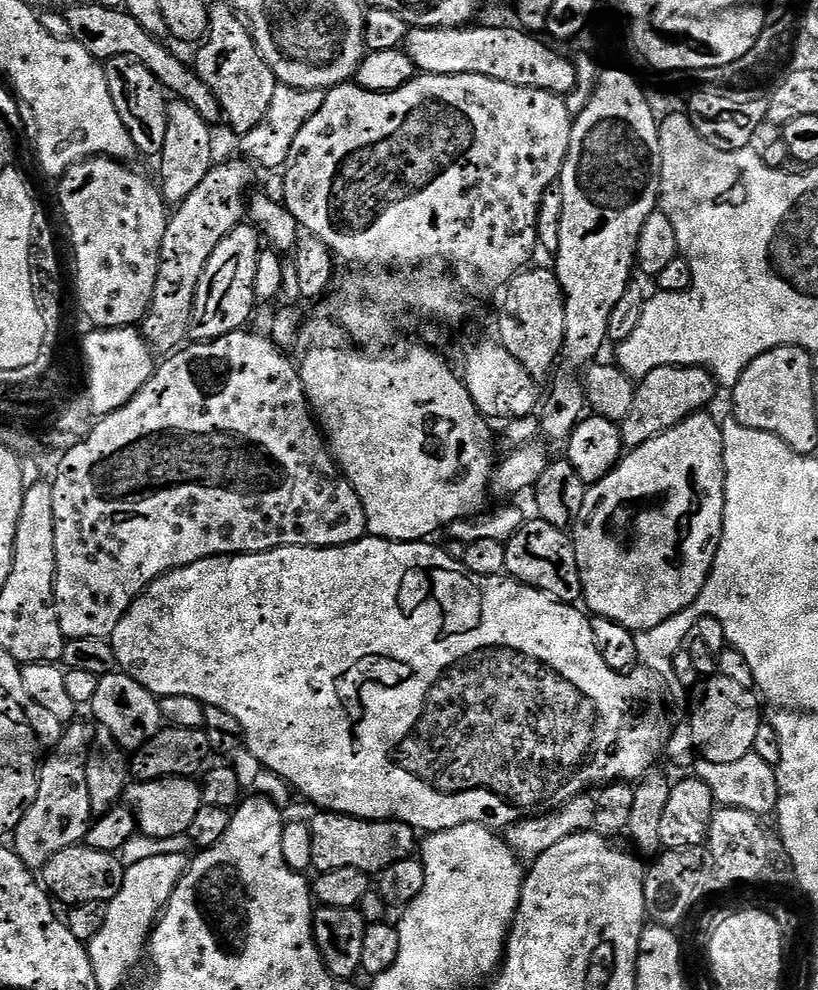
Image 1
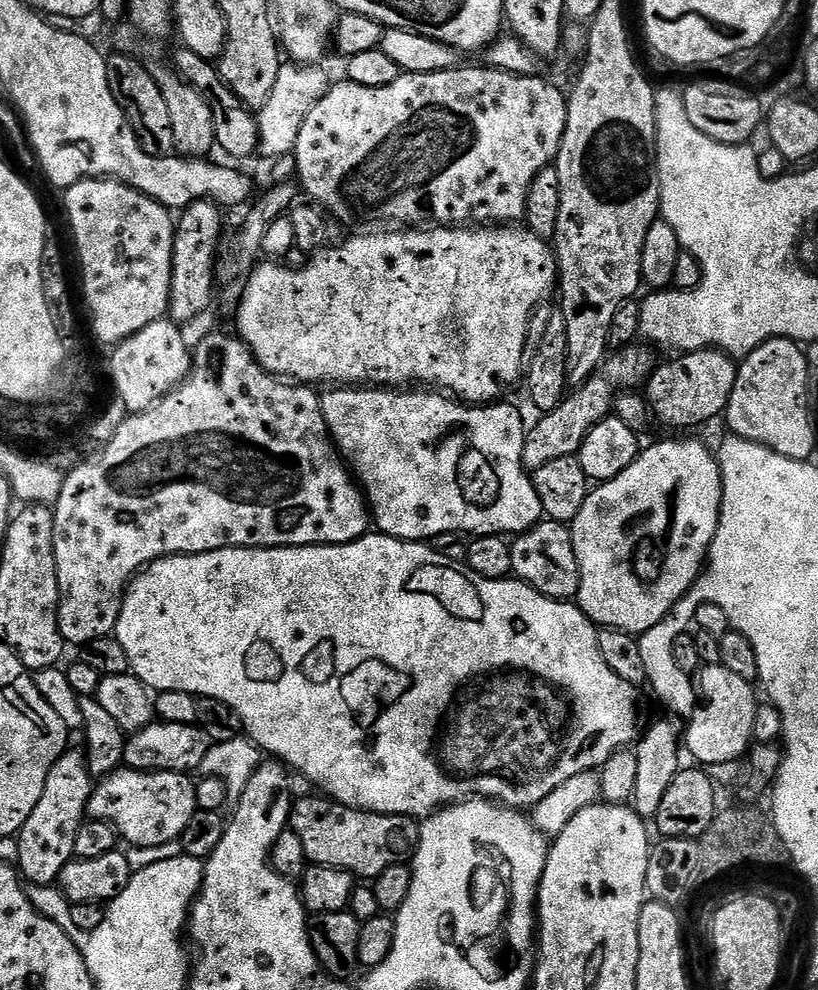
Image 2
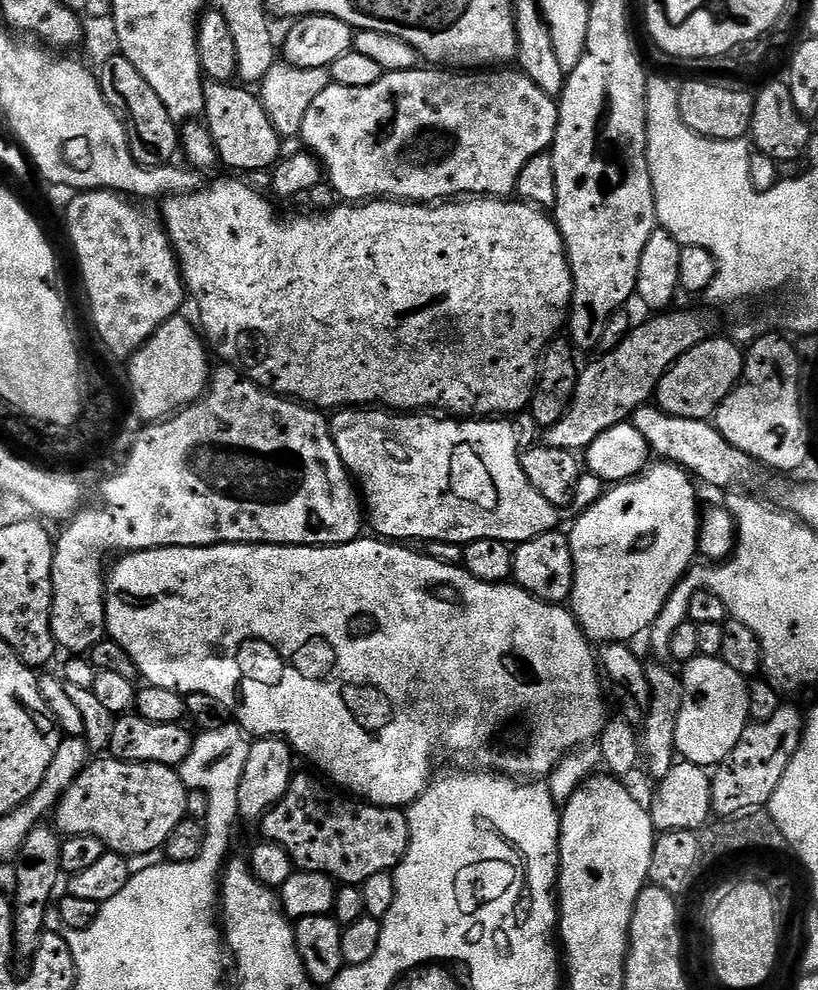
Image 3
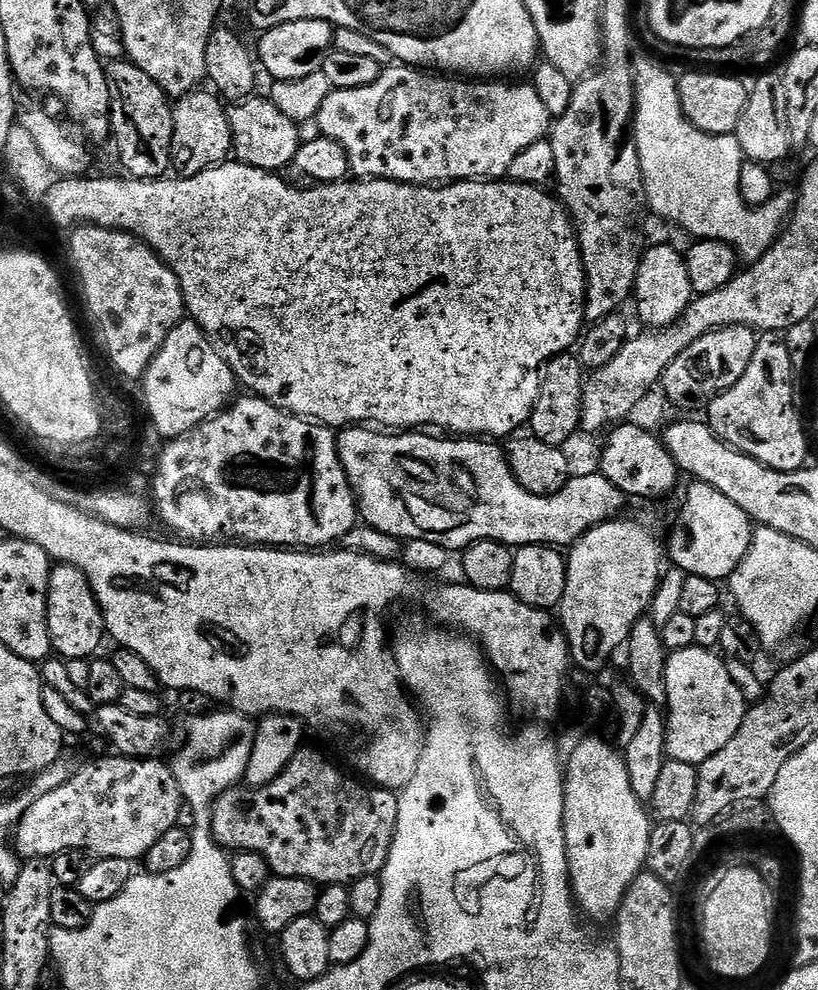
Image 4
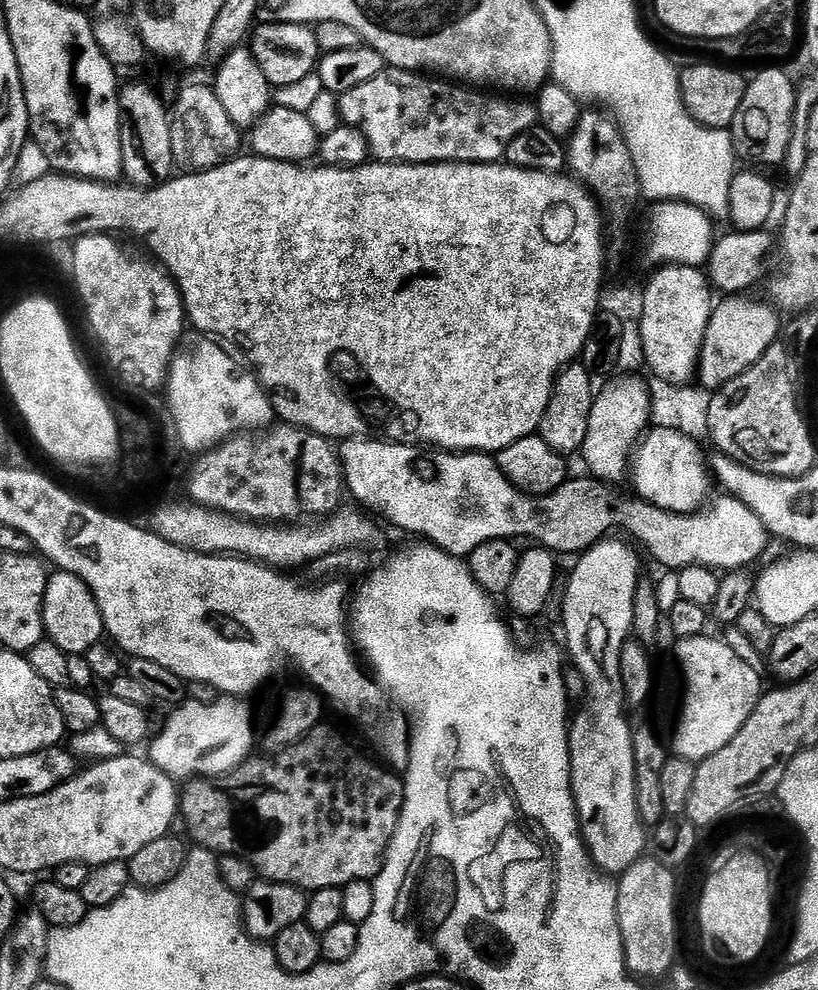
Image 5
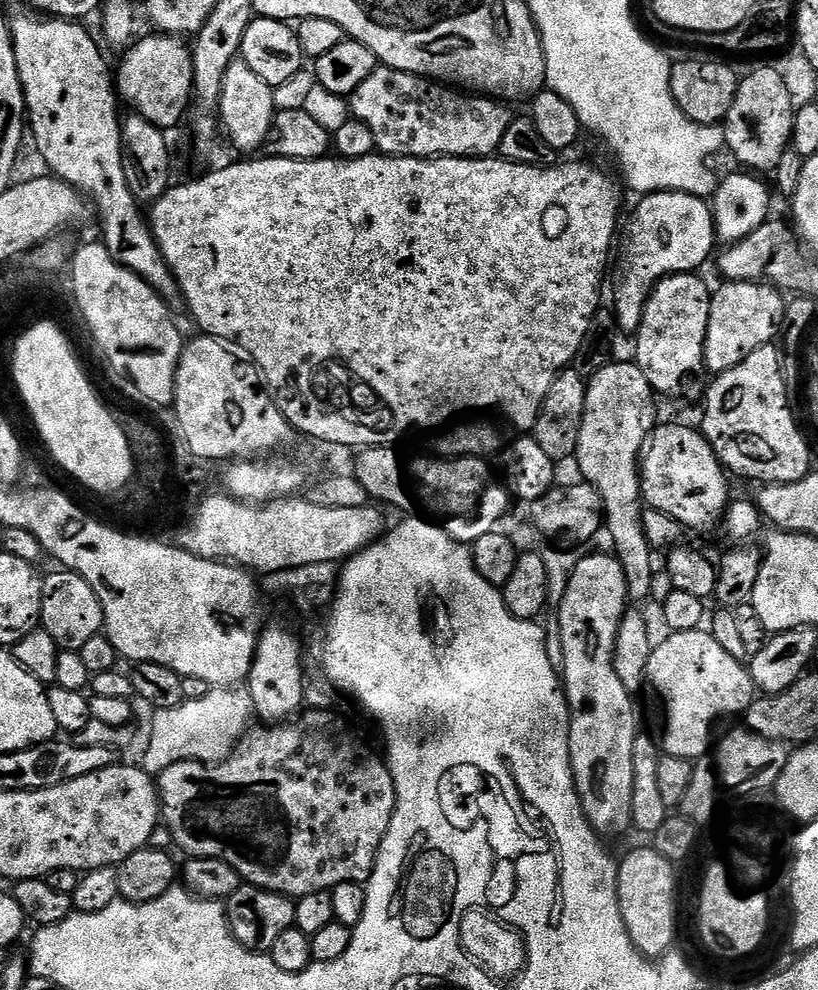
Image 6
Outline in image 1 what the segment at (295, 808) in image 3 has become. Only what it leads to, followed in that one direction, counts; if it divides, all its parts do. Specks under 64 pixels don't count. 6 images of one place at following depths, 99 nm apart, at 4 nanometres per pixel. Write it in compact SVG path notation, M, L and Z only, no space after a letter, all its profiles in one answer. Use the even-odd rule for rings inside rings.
M341 812L315 813L317 816L310 820L313 838L312 868L317 873L330 870L342 870L342 866L354 866L354 870L362 870L369 874L379 874L386 870L386 866L394 866L394 862L413 859L418 852L418 833L401 820L363 820L357 816L347 816Z

